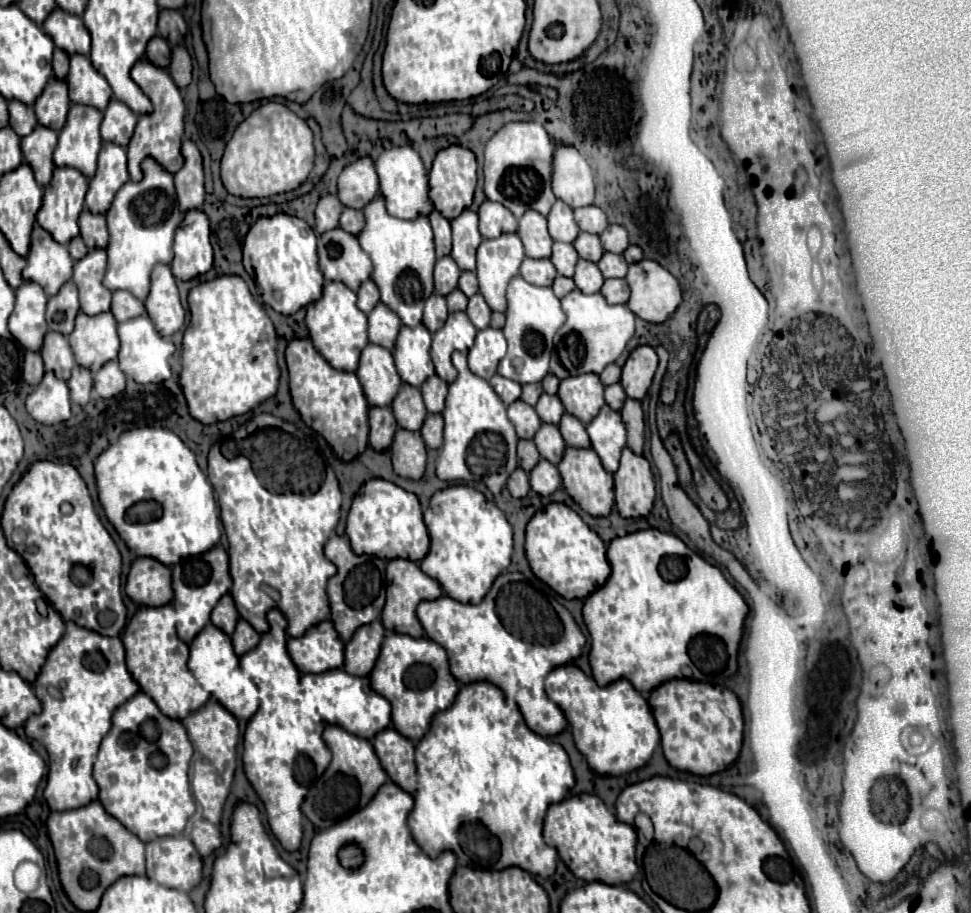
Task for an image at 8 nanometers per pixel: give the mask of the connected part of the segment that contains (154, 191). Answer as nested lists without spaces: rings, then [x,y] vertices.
[[[146,158],[142,162],[142,170],[144,178],[140,182],[126,182],[106,212],[110,244],[106,248],[108,272],[104,276],[104,286],[108,290],[128,290],[138,300],[146,300],[150,292],[152,268],[160,262],[172,262],[174,232],[182,222],[182,212],[178,208],[174,190],[174,176],[166,172],[154,158]]]

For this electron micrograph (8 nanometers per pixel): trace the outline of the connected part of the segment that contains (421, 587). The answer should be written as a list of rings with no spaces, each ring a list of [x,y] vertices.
[[[390,560],[386,566],[386,606],[382,610],[382,624],[386,630],[398,632],[398,634],[406,634],[406,636],[414,636],[414,638],[422,638],[424,636],[424,628],[420,624],[420,620],[416,618],[416,606],[422,600],[436,600],[440,598],[444,592],[440,588],[440,584],[426,576],[420,566],[412,560]]]

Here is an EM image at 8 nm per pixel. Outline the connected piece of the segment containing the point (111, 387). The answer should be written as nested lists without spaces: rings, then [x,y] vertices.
[[[116,360],[106,362],[98,374],[94,376],[94,390],[102,396],[102,398],[112,398],[116,394],[120,394],[126,388],[126,376],[120,370]]]

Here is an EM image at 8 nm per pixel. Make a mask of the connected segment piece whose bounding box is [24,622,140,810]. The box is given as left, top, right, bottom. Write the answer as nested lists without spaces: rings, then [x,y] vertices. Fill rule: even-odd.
[[[66,622],[64,636],[50,650],[32,688],[42,700],[42,712],[30,716],[30,732],[28,720],[24,730],[26,736],[42,742],[50,756],[44,798],[50,810],[82,808],[98,800],[98,784],[92,776],[92,766],[100,742],[112,726],[112,716],[118,706],[140,690],[126,668],[122,640]]]

